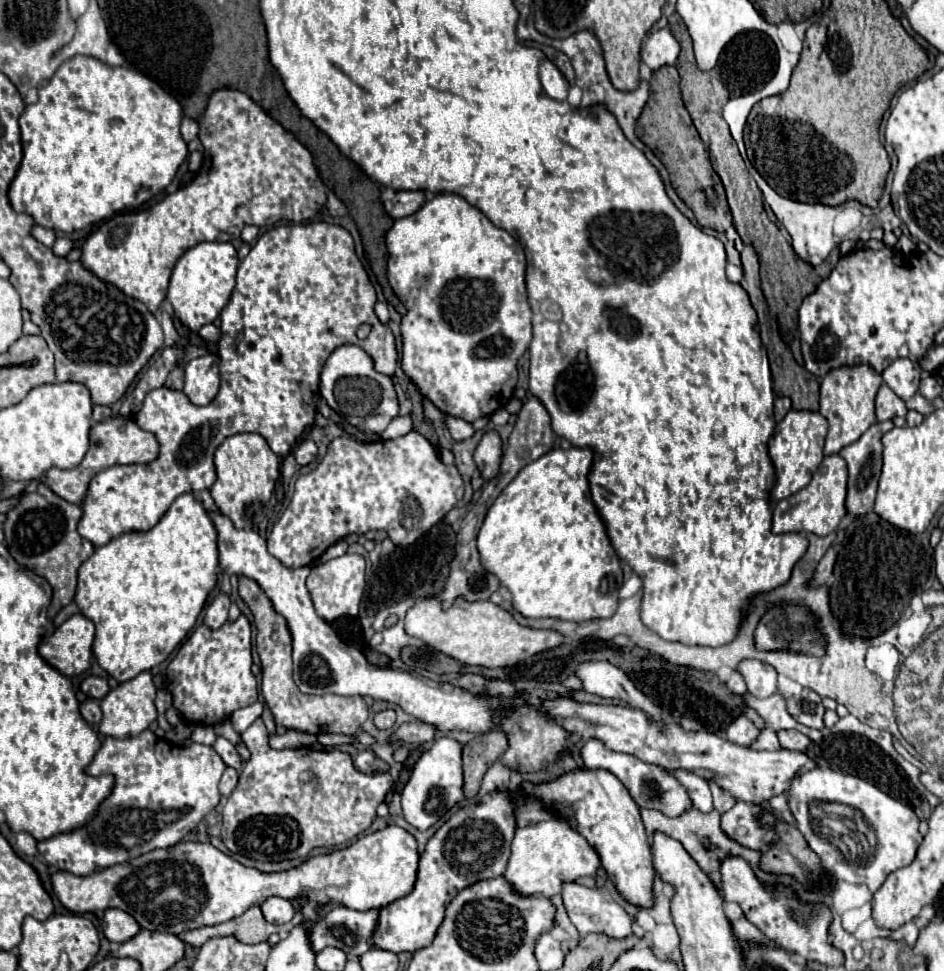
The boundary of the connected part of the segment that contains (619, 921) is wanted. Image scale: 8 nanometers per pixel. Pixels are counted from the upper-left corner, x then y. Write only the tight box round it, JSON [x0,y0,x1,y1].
[562,881,632,937]

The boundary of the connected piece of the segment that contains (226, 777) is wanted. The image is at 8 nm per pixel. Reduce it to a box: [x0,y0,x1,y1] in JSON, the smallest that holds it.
[220,767,238,797]

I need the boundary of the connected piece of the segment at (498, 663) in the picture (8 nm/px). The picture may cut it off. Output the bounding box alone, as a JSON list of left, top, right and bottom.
[406,599,564,669]

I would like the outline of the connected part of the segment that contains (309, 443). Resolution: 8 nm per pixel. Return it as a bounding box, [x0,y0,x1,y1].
[294,439,318,465]

